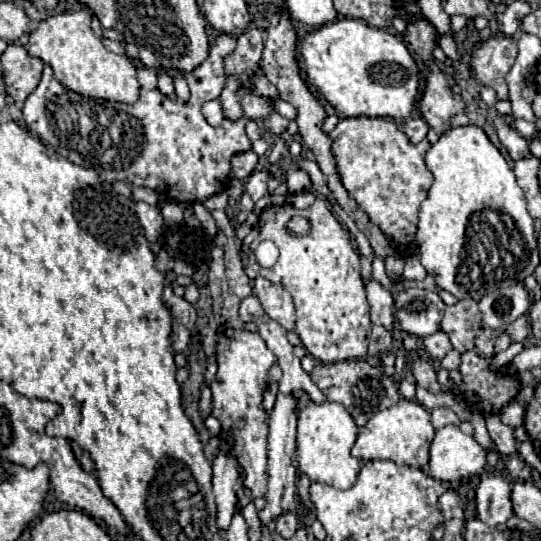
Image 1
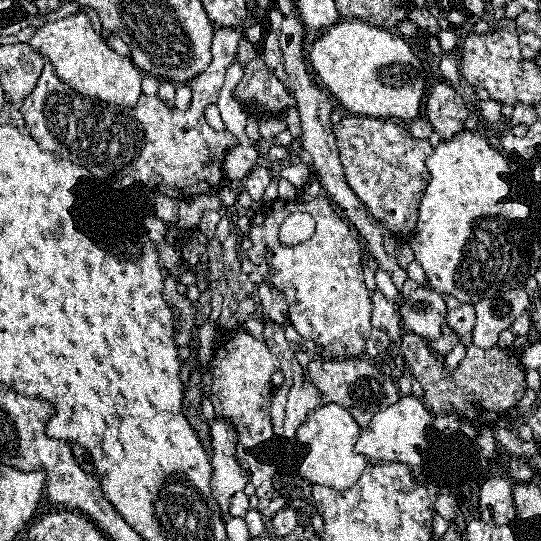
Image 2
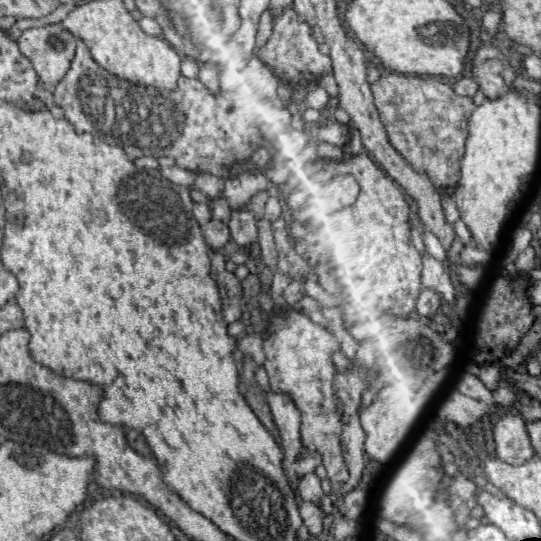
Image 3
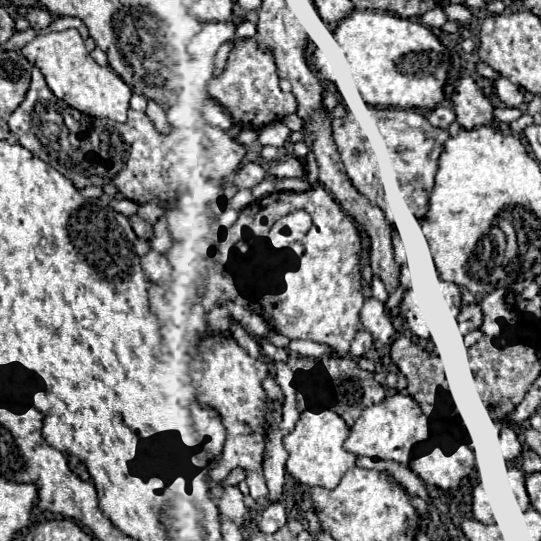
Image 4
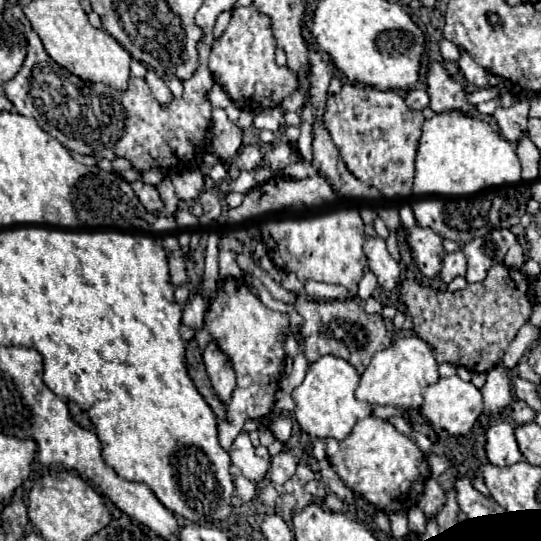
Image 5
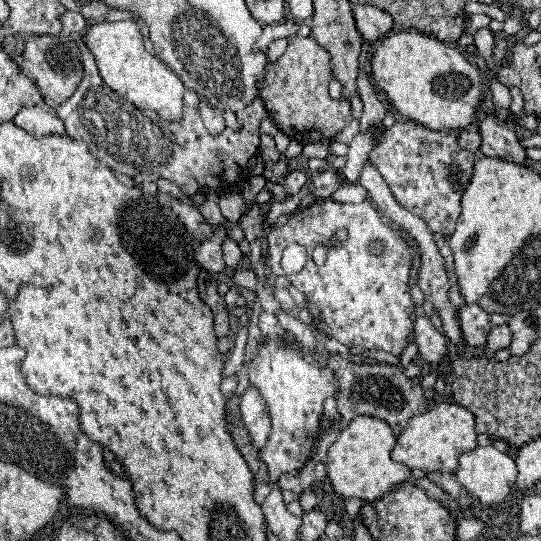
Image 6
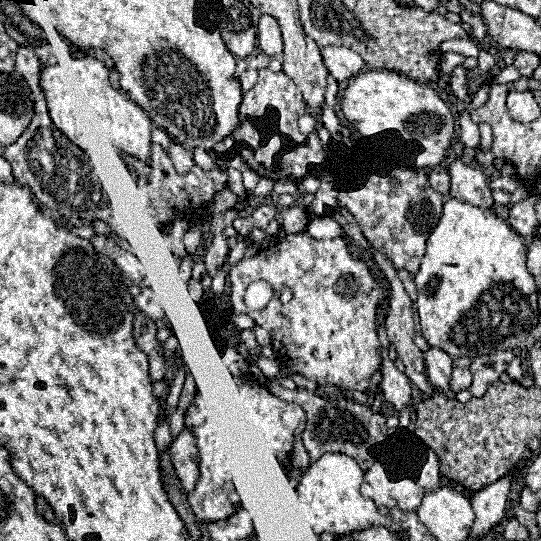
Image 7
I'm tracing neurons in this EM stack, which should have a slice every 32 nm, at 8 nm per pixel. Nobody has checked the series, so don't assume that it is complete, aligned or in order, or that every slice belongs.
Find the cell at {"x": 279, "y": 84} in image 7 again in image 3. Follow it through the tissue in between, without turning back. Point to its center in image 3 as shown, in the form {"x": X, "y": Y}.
{"x": 293, "y": 52}

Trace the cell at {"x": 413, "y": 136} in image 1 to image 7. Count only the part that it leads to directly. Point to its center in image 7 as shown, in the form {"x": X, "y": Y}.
{"x": 441, "y": 181}

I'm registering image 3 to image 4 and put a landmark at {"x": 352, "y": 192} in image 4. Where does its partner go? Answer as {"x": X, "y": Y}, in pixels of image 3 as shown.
{"x": 397, "y": 156}

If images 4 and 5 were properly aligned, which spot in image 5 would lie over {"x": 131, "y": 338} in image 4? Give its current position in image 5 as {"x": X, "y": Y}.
{"x": 138, "y": 273}

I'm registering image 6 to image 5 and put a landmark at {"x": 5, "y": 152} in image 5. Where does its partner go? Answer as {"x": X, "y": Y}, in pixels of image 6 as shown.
{"x": 53, "y": 172}

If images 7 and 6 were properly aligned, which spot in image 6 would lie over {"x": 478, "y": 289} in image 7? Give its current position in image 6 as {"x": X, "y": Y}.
{"x": 518, "y": 246}

